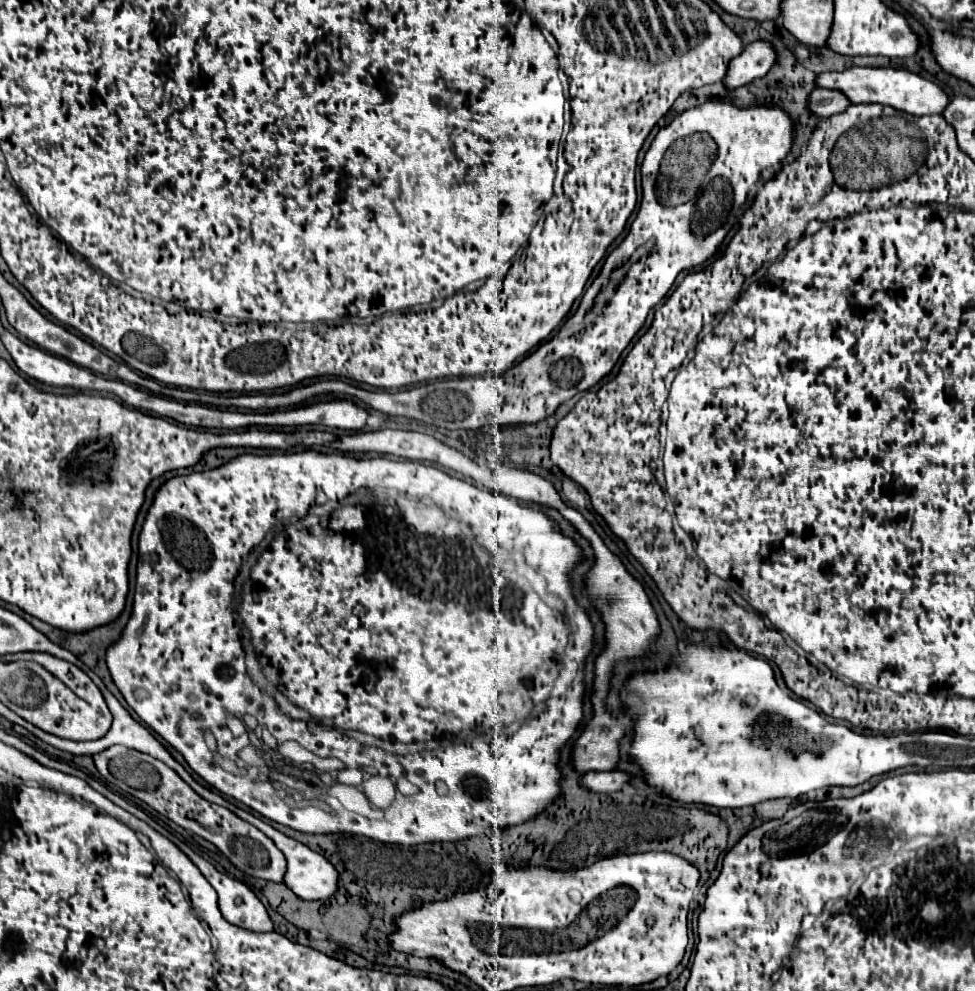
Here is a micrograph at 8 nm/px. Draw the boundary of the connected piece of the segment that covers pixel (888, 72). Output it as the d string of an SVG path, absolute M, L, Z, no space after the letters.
M851 67L841 73L821 73L817 75L817 87L825 89L839 89L843 91L851 103L861 101L875 101L889 107L895 107L897 111L909 113L909 115L941 115L945 107L949 105L949 95L935 85L933 81L927 81L911 71L905 69L891 69L891 67Z

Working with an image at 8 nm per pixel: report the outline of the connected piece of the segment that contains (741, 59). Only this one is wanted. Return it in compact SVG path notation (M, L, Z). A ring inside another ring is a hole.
M757 39L749 43L741 55L737 55L729 63L729 73L725 75L725 85L729 89L751 83L757 77L765 77L769 69L777 63L779 53L773 43L765 39Z

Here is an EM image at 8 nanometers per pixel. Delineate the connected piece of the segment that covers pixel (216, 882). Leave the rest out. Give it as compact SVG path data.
M187 847L187 853L201 867L201 873L211 883L211 887L217 891L219 909L229 923L239 925L243 929L251 929L251 931L271 931L273 929L267 909L245 883L231 879L225 873L219 873L209 861L199 857L189 847Z

